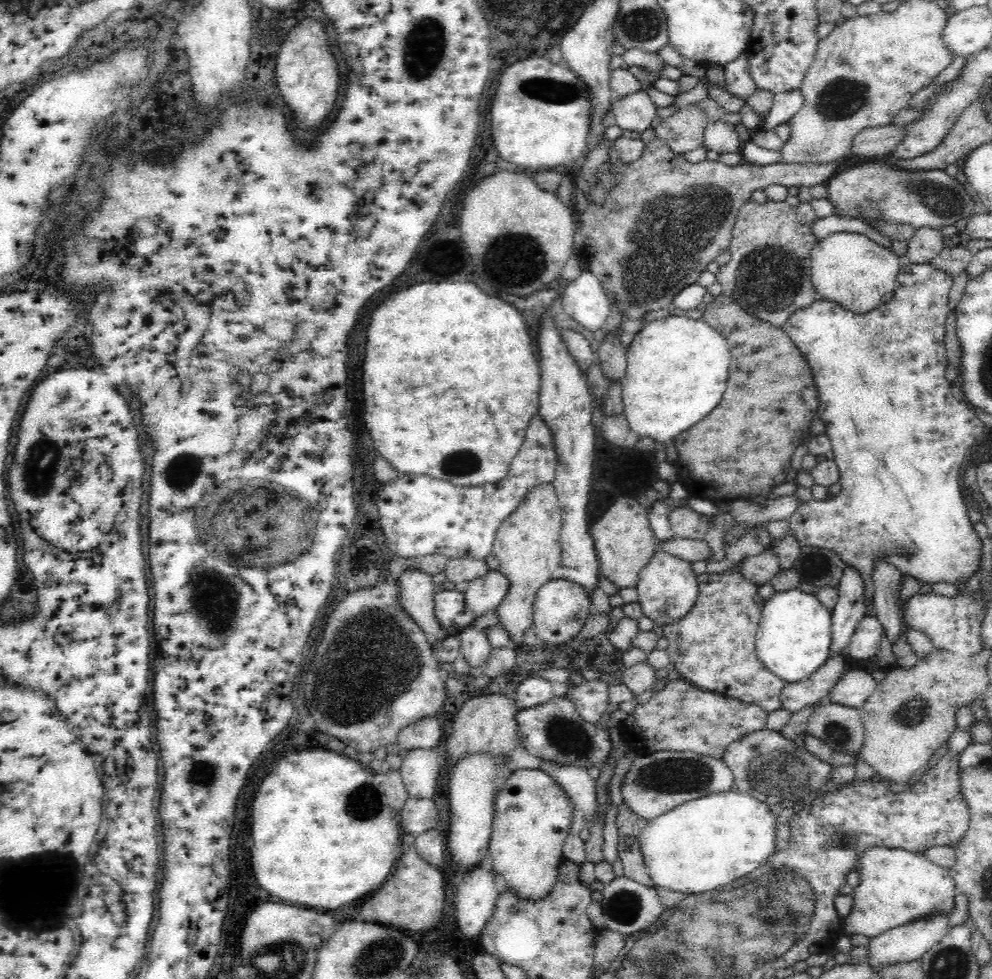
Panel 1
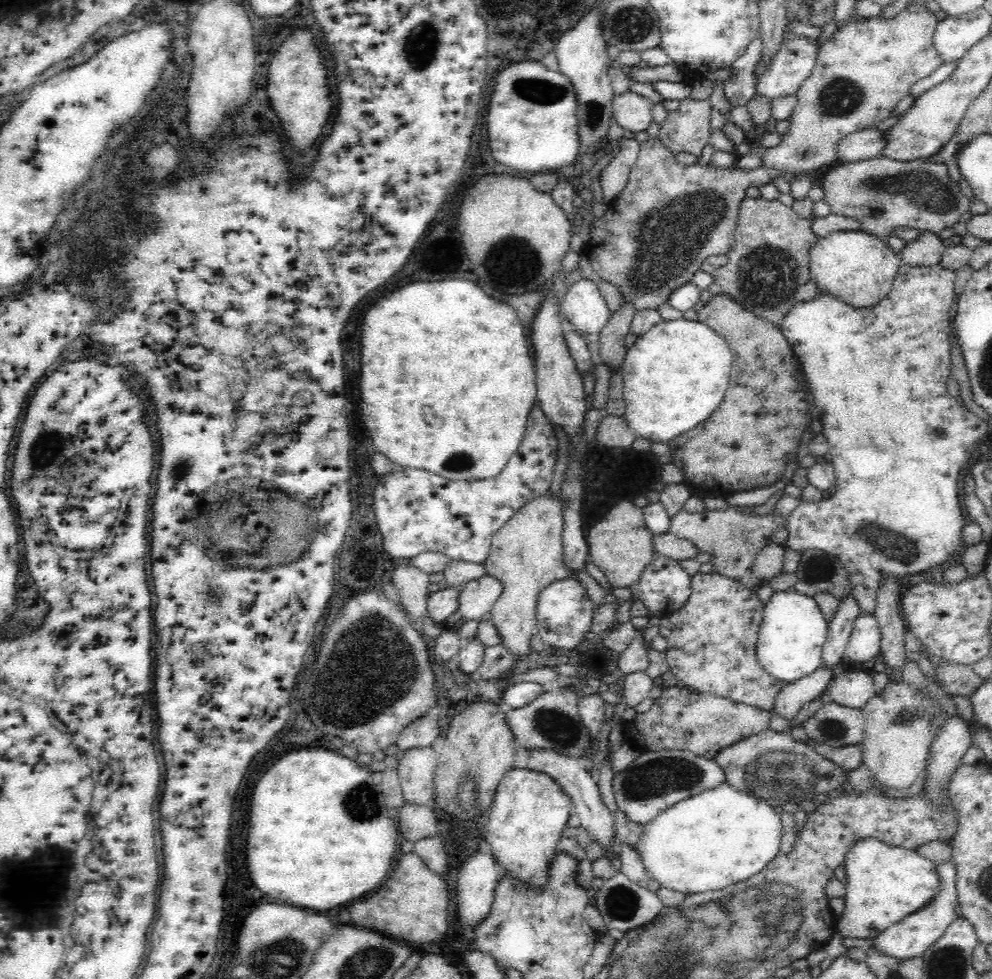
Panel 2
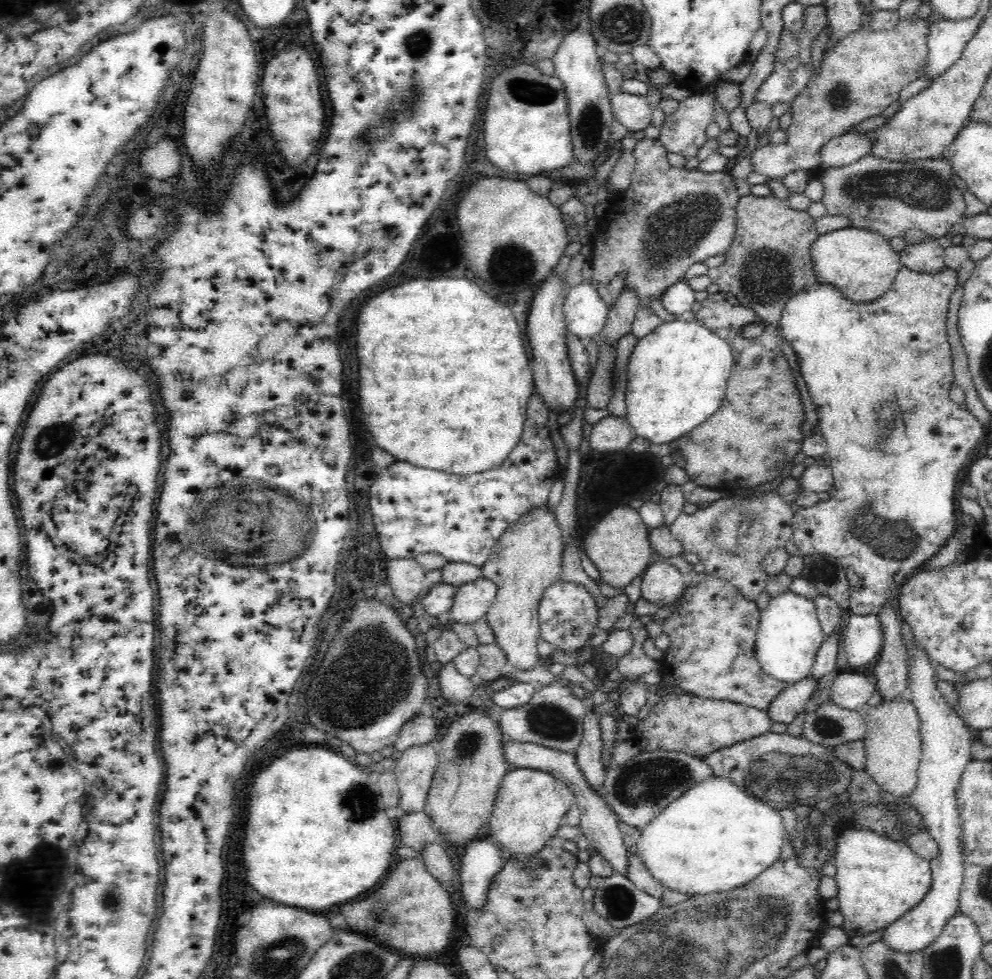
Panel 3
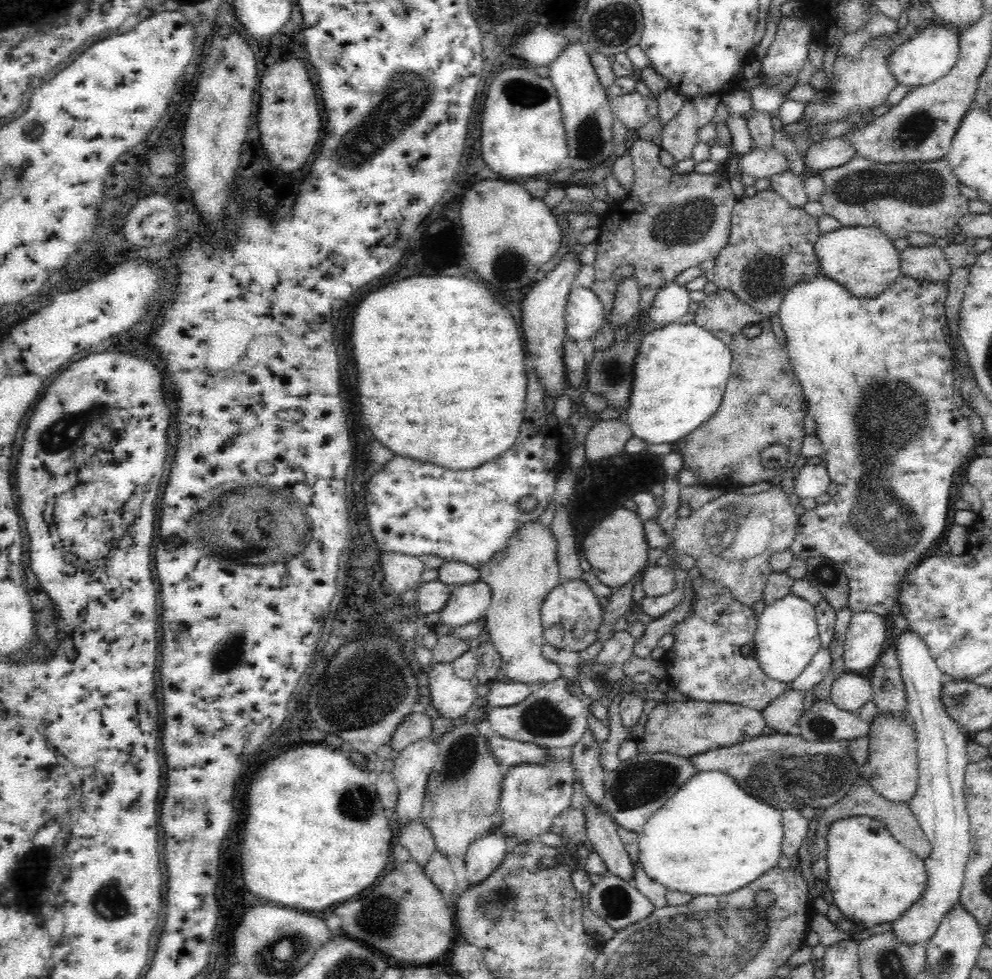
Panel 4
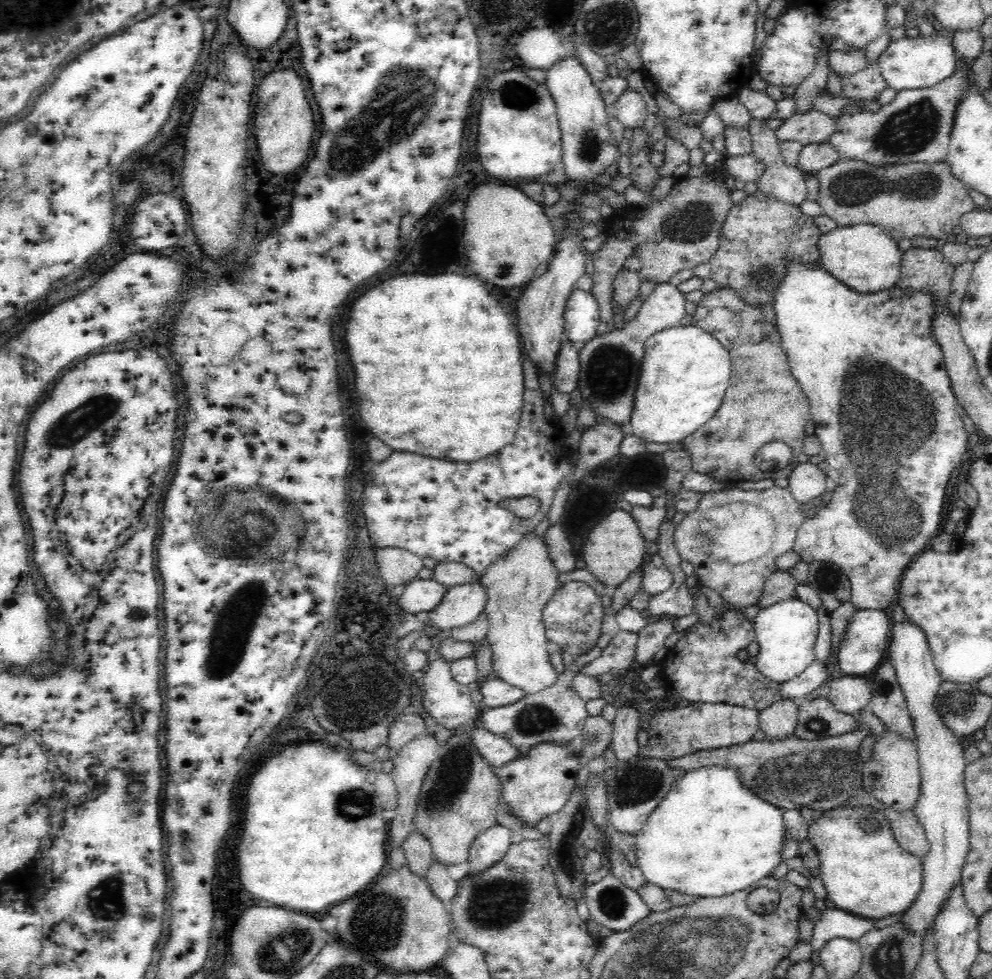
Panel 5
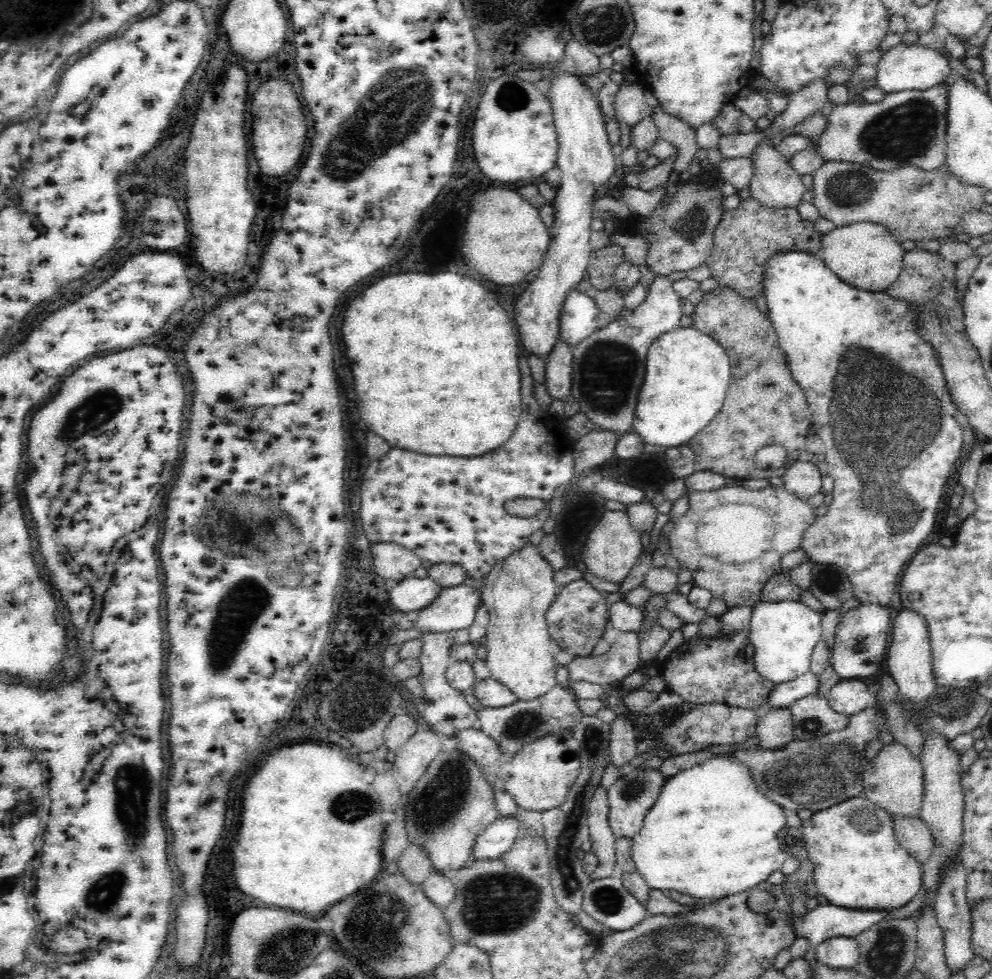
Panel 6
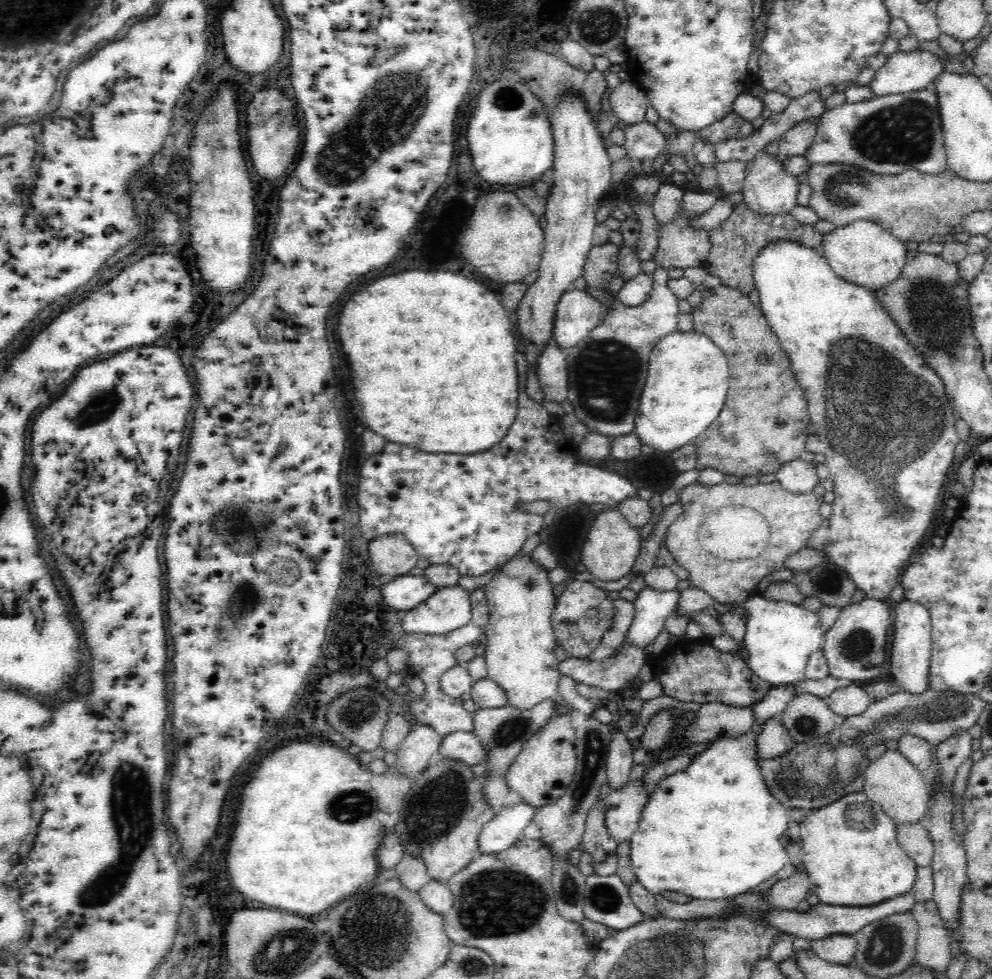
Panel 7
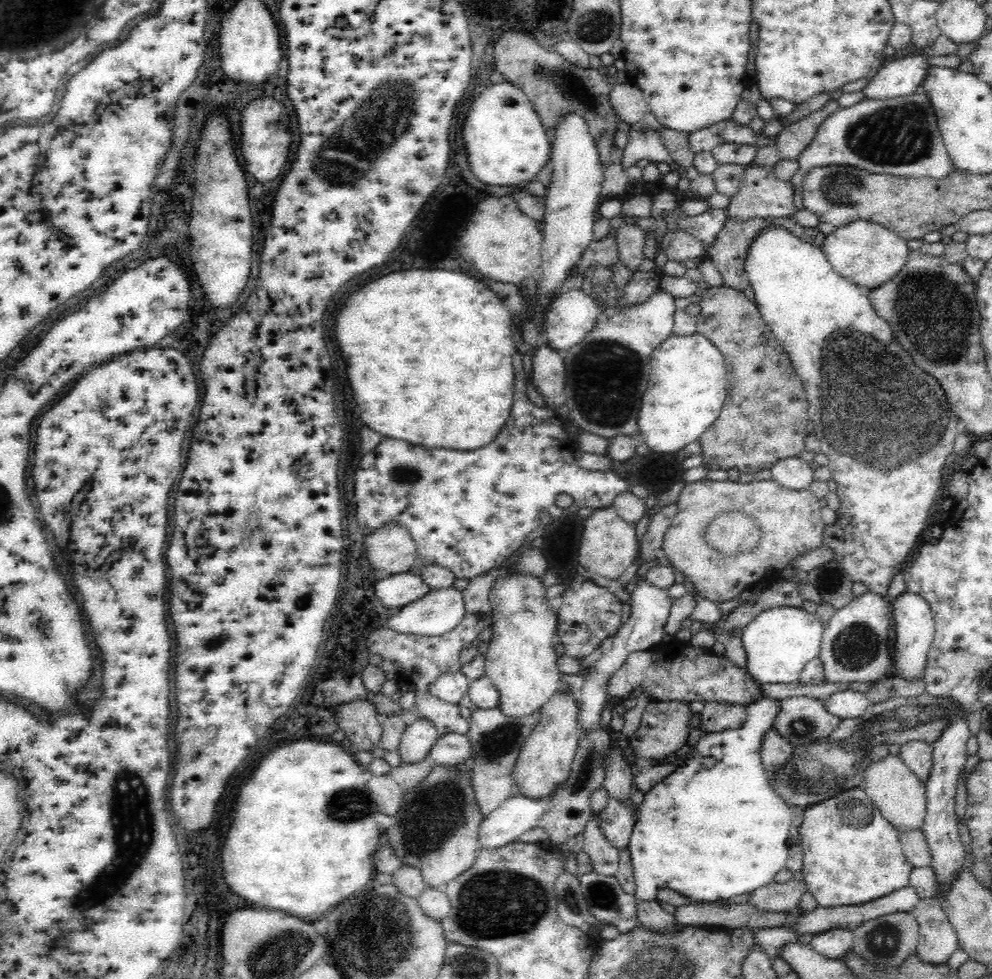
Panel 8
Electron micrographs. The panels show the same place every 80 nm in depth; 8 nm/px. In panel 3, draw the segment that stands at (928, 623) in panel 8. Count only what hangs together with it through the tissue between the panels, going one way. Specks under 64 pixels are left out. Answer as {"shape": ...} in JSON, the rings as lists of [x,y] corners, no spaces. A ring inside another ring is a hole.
{"shape":[[[914,642],[911,648],[906,648],[906,667],[908,667],[907,696],[912,701],[918,719],[920,719],[920,760],[919,773],[916,788],[905,797],[898,798],[903,805],[912,807],[922,818],[926,832],[938,846],[938,856],[934,856],[929,862],[932,876],[932,886],[926,892],[926,896],[903,914],[898,920],[889,924],[885,929],[884,941],[890,948],[898,952],[916,952],[926,949],[942,932],[948,919],[952,918],[959,910],[959,896],[964,878],[964,831],[962,831],[962,821],[960,821],[960,811],[958,811],[958,800],[956,791],[960,782],[960,777],[964,772],[964,767],[971,761],[970,746],[972,744],[972,734],[969,726],[954,713],[954,709],[944,700],[942,693],[938,690],[936,680],[938,679],[935,666],[929,658],[925,648]]]}

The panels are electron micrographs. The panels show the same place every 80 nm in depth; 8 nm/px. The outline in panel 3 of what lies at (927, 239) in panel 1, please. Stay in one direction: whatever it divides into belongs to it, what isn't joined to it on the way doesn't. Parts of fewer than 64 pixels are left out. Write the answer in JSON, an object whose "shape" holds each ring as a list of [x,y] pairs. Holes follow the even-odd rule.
{"shape":[[[934,238],[913,245],[907,244],[899,252],[899,257],[902,267],[918,273],[934,274],[947,268],[944,262],[945,250],[934,242]]]}

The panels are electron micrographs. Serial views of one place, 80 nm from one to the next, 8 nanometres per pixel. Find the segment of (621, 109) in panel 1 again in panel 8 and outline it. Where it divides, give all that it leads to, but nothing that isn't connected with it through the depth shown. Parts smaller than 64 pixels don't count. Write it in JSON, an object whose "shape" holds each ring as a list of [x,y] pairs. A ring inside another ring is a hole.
{"shape":[[[632,81],[612,84],[610,102],[619,120],[624,120],[624,122],[627,122],[633,127],[637,127],[642,121],[644,114],[648,112],[644,93]]]}

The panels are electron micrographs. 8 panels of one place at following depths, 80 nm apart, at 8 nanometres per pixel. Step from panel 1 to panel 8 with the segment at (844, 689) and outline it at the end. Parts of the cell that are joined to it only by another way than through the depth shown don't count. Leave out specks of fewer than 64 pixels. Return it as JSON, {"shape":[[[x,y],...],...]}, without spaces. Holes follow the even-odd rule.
{"shape":[[[852,689],[830,694],[823,700],[823,703],[828,713],[840,720],[862,716],[869,705],[864,693]]]}

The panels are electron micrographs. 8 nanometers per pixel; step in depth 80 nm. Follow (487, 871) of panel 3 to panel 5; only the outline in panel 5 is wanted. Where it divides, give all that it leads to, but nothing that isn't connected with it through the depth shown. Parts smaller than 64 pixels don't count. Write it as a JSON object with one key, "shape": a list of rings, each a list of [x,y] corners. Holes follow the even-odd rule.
{"shape":[[[497,823],[482,832],[469,850],[470,873],[480,873],[497,864],[513,844],[512,830]]]}

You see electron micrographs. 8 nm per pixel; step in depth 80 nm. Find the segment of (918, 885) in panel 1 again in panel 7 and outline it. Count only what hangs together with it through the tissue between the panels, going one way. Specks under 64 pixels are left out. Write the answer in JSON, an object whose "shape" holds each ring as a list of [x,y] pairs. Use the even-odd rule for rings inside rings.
{"shape":[[[864,791],[852,792],[850,794],[844,794],[842,798],[838,798],[835,802],[828,804],[827,806],[810,810],[800,825],[800,835],[803,845],[803,865],[806,868],[806,874],[810,879],[810,892],[816,894],[819,898],[819,902],[822,904],[831,904],[832,906],[870,906],[872,904],[878,904],[878,902],[884,902],[896,894],[904,894],[908,890],[913,890],[912,884],[916,879],[918,867],[910,860],[910,857],[906,855],[900,844],[897,842],[897,827],[880,808],[870,801],[867,794]]]}

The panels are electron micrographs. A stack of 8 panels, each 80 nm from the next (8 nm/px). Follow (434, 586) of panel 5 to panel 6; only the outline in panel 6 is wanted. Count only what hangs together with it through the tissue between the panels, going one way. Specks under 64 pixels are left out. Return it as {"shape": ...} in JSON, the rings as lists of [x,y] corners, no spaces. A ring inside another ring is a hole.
{"shape":[[[406,576],[392,592],[390,602],[394,608],[408,612],[424,609],[432,603],[432,598],[440,594],[442,587],[430,577]]]}

